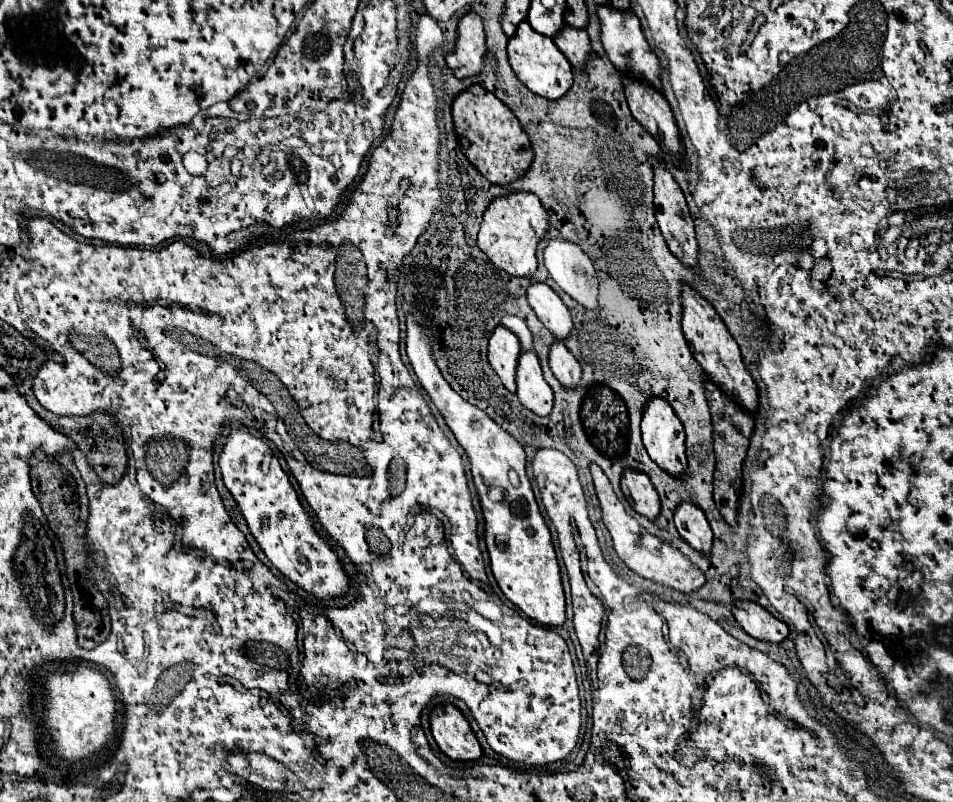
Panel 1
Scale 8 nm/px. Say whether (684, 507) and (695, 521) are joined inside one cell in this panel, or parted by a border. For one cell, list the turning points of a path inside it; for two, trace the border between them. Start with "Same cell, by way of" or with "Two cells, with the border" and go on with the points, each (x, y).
Same cell, by way of (688, 514)

